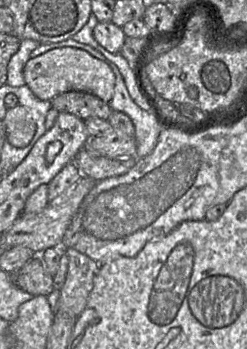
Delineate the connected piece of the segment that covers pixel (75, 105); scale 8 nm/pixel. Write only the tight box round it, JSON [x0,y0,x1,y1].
[51,91,113,120]

